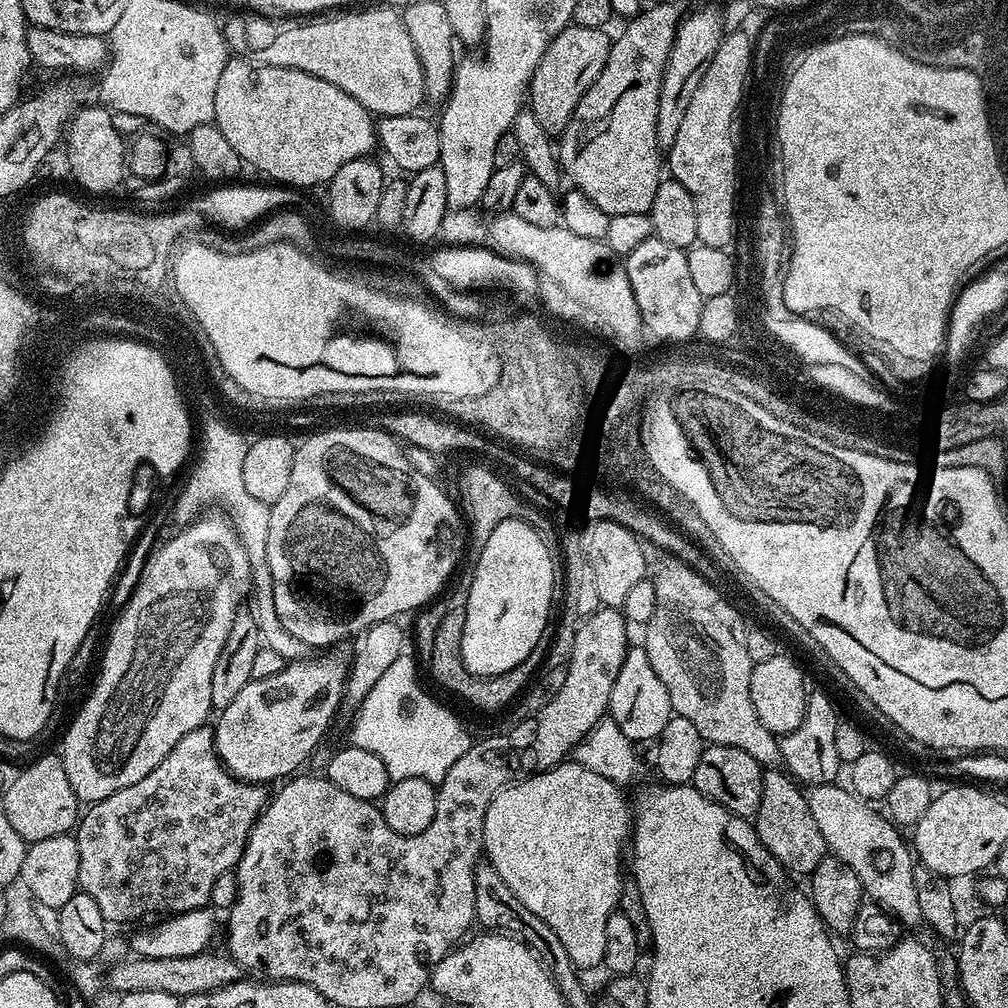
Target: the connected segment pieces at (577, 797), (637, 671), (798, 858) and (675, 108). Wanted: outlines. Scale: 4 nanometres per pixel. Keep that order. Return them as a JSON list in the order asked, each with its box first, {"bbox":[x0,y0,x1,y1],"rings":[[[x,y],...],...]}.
[{"bbox":[484,762,634,970],"rings":[[[565,762],[544,772],[535,772],[502,790],[484,815],[487,863],[492,864],[502,882],[514,890],[518,902],[522,902],[526,910],[538,914],[538,918],[558,934],[566,954],[570,954],[570,962],[580,970],[599,969],[603,965],[606,918],[617,911],[620,889],[626,881],[625,873],[620,873],[620,859],[626,856],[634,816],[624,792],[625,789],[610,782],[610,778],[601,778],[581,764]]]},{"bbox":[608,646,673,742],"rings":[[[643,646],[629,647],[610,690],[608,712],[610,719],[618,722],[622,734],[626,734],[626,738],[634,742],[655,741],[656,737],[662,734],[662,726],[666,726],[666,722],[673,716],[670,694],[666,694],[662,678],[654,674],[654,666],[650,666],[650,658]]]},{"bbox":[754,770,829,878],"rings":[[[768,770],[763,775],[762,798],[754,817],[758,838],[785,872],[797,872],[804,878],[811,877],[818,862],[822,862],[822,858],[829,855],[829,851],[826,838],[822,838],[818,825],[814,822],[814,814],[810,814],[808,797],[802,791],[801,785],[793,780],[787,771]]]},{"bbox":[656,8,722,150],"rings":[[[700,8],[693,16],[685,15],[676,28],[676,37],[664,67],[664,77],[658,94],[656,141],[662,150],[674,146],[678,126],[682,126],[682,118],[686,115],[686,106],[690,106],[690,98],[694,98],[694,90],[702,78],[704,67],[708,65],[720,45],[722,36],[719,28],[720,12],[712,8]]]}]

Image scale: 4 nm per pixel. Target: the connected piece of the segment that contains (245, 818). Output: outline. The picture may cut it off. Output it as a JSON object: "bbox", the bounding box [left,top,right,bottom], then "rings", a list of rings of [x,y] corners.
{"bbox":[75,726,270,925],"rings":[[[205,726],[198,730],[190,730],[190,734],[186,734],[186,738],[182,738],[182,742],[178,742],[178,746],[174,746],[174,750],[170,750],[170,754],[166,754],[166,758],[162,758],[162,762],[158,762],[158,766],[154,766],[154,770],[150,774],[133,784],[133,786],[123,787],[122,790],[110,795],[109,798],[95,801],[89,807],[91,809],[89,811],[87,809],[81,815],[75,833],[76,845],[79,848],[79,882],[81,891],[90,894],[94,898],[94,902],[98,904],[102,916],[113,925],[132,922],[152,914],[156,915],[156,918],[178,916],[184,912],[205,907],[211,901],[214,882],[218,882],[218,878],[222,878],[222,874],[232,872],[242,858],[244,847],[252,834],[252,828],[270,799],[268,790],[265,785],[250,784],[246,780],[239,780],[224,767],[224,763],[220,761],[219,756],[216,754],[214,732],[211,727]]]}

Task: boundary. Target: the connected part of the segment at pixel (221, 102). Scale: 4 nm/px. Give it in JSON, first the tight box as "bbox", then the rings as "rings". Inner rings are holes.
{"bbox":[214,58,378,190],"rings":[[[244,58],[229,59],[228,64],[222,70],[222,78],[218,78],[218,94],[214,94],[214,114],[216,115],[215,124],[222,130],[222,134],[226,134],[230,146],[234,146],[234,150],[238,150],[241,161],[247,167],[249,164],[250,167],[265,172],[269,176],[267,179],[277,185],[291,186],[297,190],[312,188],[315,184],[327,185],[328,181],[334,178],[334,174],[338,174],[338,170],[342,170],[342,166],[346,166],[346,162],[354,162],[363,156],[371,157],[373,155],[372,148],[374,152],[378,144],[376,124],[372,113],[367,112],[358,102],[354,102],[354,98],[350,98],[350,94],[338,90],[338,86],[330,86],[330,82],[326,82],[322,78],[314,78],[309,72],[299,72],[293,68],[255,64]]]}

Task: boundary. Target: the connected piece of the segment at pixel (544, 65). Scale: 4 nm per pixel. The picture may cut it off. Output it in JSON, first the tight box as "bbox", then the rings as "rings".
{"bbox":[526,26,610,134],"rings":[[[569,26],[548,43],[548,49],[542,54],[542,60],[538,62],[532,80],[528,83],[526,100],[534,118],[538,118],[538,122],[549,134],[564,131],[582,94],[586,94],[598,74],[602,74],[610,47],[610,36],[606,33],[604,28]]]}

